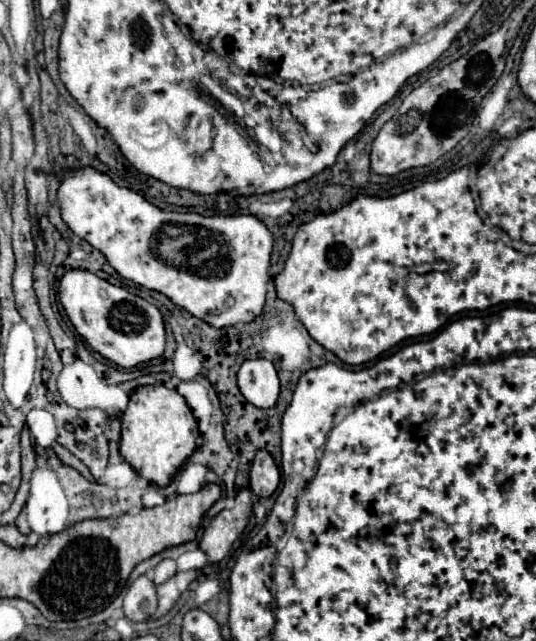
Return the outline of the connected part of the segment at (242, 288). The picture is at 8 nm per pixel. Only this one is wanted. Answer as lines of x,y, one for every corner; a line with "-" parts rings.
91,167
67,171
63,175
59,187
59,207
69,229
99,249
119,275
135,281
137,285
163,293
175,305
187,309
191,315
203,319
211,327
251,323
261,315
269,283
273,235
257,217
203,217
199,213
167,213
145,201
139,193
117,187
105,173

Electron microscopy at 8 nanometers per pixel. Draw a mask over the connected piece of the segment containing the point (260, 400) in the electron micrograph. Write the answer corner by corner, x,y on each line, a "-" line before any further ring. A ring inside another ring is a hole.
269,359
245,361
237,371
237,385
241,395
259,409
273,407
279,395
279,377

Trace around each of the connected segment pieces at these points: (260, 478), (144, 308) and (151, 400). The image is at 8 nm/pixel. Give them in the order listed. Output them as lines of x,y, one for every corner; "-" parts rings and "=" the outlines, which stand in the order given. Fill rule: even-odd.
257,451
253,463
251,463
251,473
249,473
249,485
257,497
269,497
281,481
279,469
269,455
269,451
=
71,269
63,275
59,285
59,297
67,317
79,331
79,335
91,345
93,351
113,361
119,367
135,367
139,363
157,359
165,351
165,323
159,309
143,297
129,293
123,287
83,271
=
147,385
131,393
129,405
121,417
121,457
153,485
165,487
173,481
179,467
191,457
197,447
197,421
185,399
165,385

